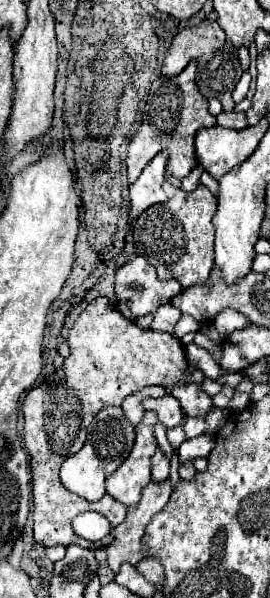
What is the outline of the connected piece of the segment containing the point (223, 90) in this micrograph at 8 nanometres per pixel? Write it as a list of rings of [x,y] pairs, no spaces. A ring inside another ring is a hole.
[[[205,20],[201,22],[199,26],[191,26],[191,28],[185,28],[181,30],[173,42],[171,42],[171,48],[165,56],[165,62],[163,62],[163,68],[161,72],[165,76],[173,76],[177,72],[181,72],[189,60],[197,60],[197,84],[199,84],[199,90],[207,96],[207,98],[217,98],[221,104],[223,104],[223,110],[233,110],[233,100],[231,100],[231,92],[235,88],[235,84],[239,82],[243,70],[241,70],[241,64],[237,60],[237,48],[233,48],[227,40],[225,40],[225,32],[223,28],[217,24],[217,22],[211,22],[211,20]],[[175,58],[183,60],[183,64],[179,68],[175,68]]]

